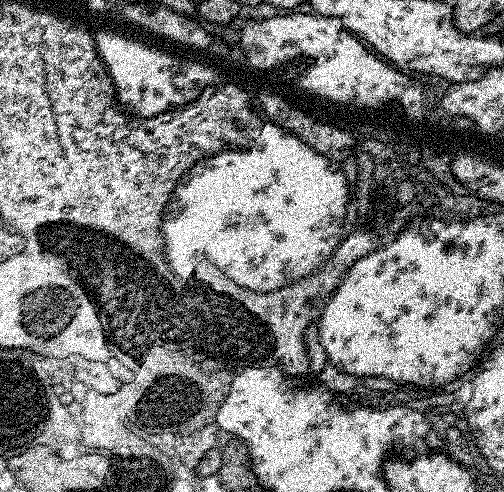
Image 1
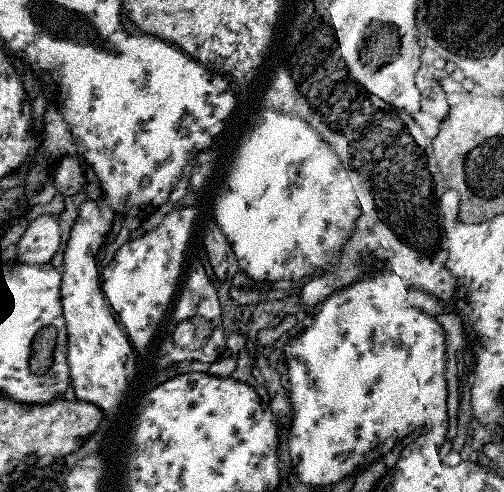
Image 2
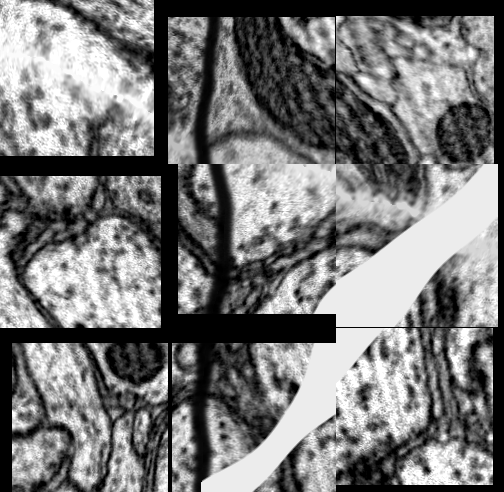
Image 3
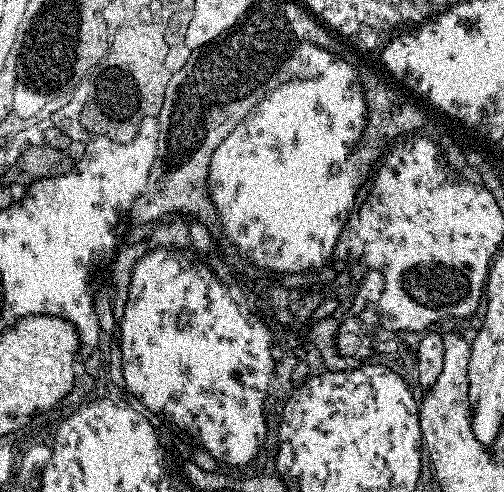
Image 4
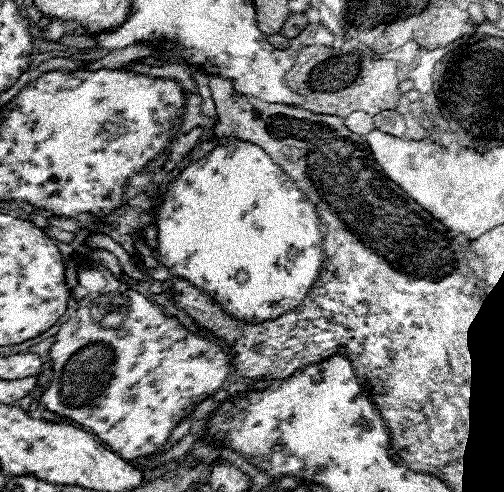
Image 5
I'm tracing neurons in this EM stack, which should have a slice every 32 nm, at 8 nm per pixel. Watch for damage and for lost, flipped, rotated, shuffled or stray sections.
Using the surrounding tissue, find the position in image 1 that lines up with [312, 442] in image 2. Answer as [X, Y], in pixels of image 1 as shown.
[502, 240]

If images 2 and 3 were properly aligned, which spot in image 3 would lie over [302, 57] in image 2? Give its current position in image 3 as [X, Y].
[258, 65]

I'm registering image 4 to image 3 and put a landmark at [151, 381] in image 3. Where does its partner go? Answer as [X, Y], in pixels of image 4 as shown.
[422, 305]

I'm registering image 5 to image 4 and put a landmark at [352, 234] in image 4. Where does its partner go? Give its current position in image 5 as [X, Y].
[192, 294]

